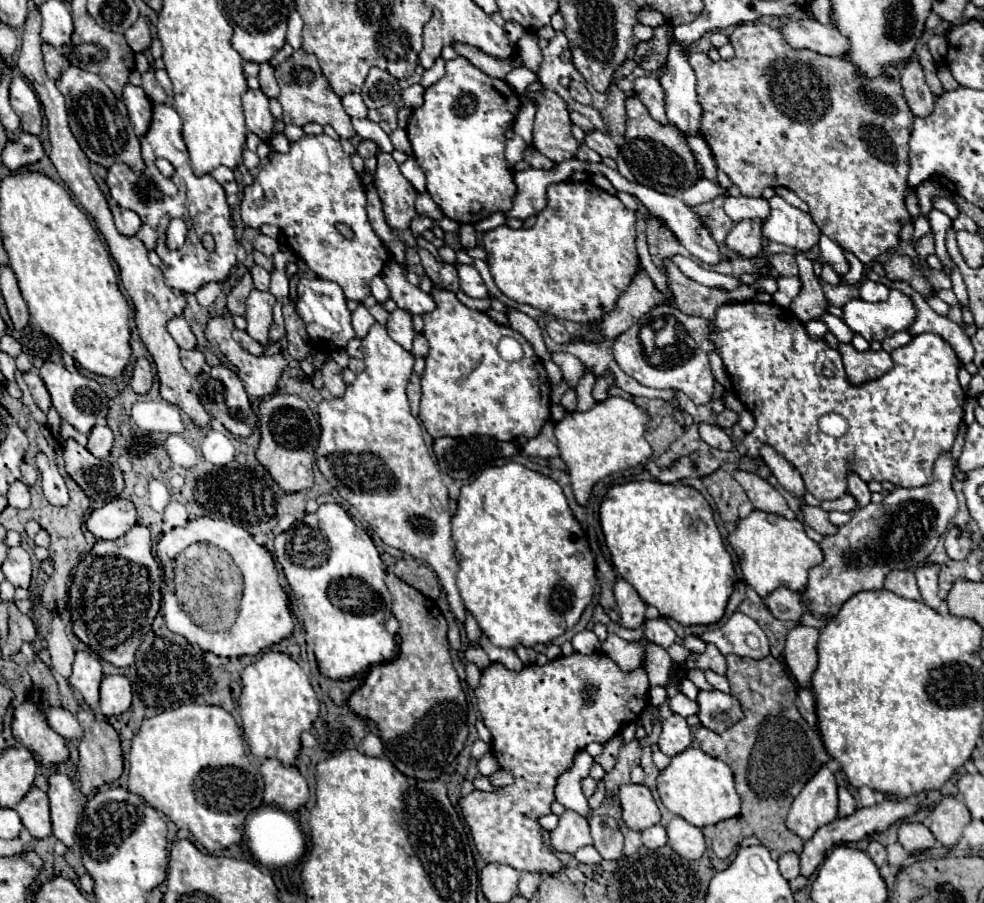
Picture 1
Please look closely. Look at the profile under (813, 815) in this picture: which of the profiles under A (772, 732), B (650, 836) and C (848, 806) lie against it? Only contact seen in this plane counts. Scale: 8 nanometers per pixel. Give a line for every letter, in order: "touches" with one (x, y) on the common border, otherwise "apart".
A: touches (791, 806)
B: apart
C: touches (837, 803)

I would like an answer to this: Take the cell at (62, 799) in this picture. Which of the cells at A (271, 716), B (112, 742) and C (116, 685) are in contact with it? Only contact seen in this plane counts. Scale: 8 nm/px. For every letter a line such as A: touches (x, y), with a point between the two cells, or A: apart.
A: apart
B: touches (79, 791)
C: apart

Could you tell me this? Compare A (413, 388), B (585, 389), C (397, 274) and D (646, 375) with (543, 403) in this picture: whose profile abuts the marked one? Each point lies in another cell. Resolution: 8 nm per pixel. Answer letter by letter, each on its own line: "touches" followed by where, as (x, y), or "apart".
A: touches (420, 395)
B: apart
C: touches (435, 303)
D: apart

